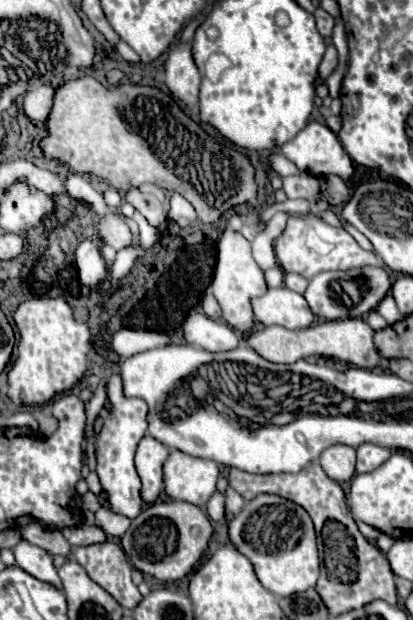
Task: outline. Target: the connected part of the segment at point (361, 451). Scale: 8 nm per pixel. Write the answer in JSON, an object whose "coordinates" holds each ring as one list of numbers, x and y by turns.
{"coordinates":[[362,444,358,448,358,462,356,472,372,472,376,466,380,466,384,460,390,458,390,450,382,448,378,444]]}

